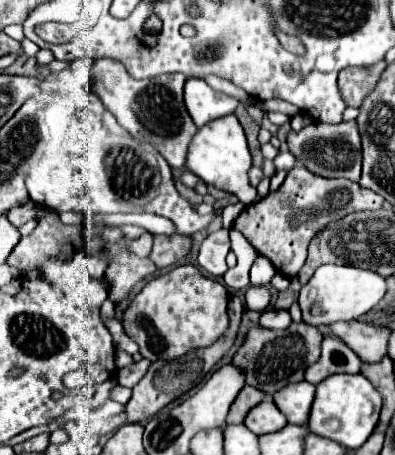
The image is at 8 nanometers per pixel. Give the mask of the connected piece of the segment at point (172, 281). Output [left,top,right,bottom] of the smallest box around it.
[123,265,229,361]

